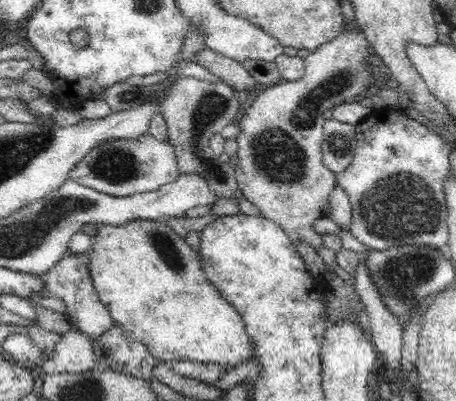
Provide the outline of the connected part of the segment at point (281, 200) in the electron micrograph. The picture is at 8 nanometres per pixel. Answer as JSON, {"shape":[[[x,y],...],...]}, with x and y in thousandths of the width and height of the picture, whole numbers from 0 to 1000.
{"shape":[[[789,75],[748,80],[732,100],[706,110],[664,147],[669,180],[662,195],[649,202],[614,202],[590,217],[531,279],[529,299],[520,304],[526,329],[513,347],[522,367],[515,441],[535,489],[533,499],[542,496],[557,509],[564,534],[614,561],[645,608],[654,599],[675,606],[711,646],[717,673],[732,676],[743,666],[737,628],[711,616],[706,586],[686,574],[689,551],[715,539],[724,486],[739,461],[739,431],[708,406],[704,364],[715,299],[706,284],[743,259],[772,254],[772,244],[785,247],[785,234],[807,229],[825,195],[807,170],[807,100],[798,85],[789,85]]]}

